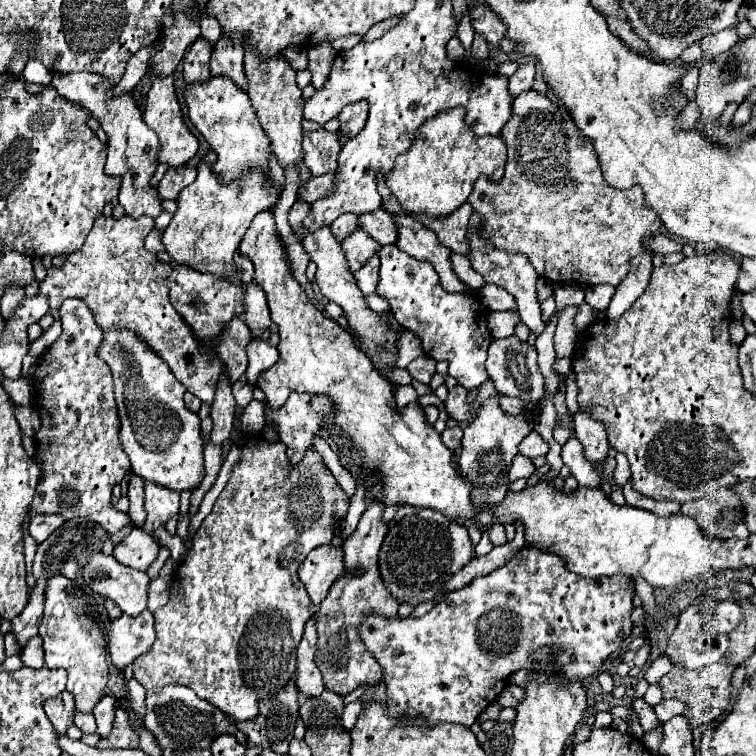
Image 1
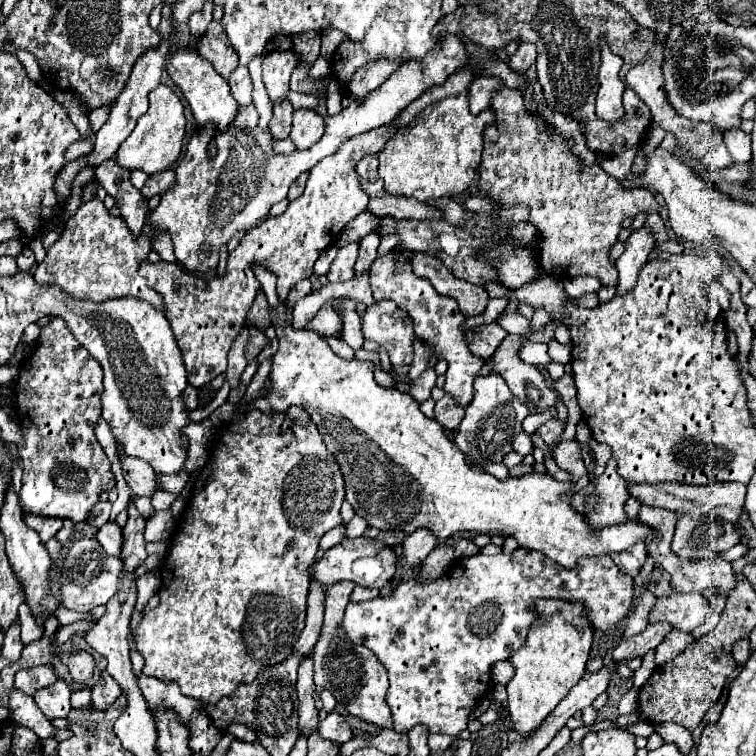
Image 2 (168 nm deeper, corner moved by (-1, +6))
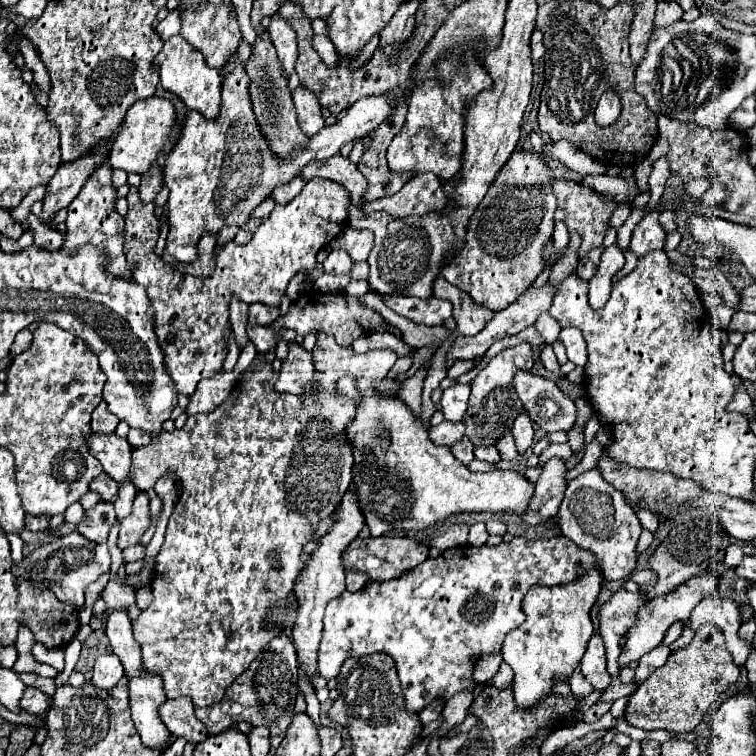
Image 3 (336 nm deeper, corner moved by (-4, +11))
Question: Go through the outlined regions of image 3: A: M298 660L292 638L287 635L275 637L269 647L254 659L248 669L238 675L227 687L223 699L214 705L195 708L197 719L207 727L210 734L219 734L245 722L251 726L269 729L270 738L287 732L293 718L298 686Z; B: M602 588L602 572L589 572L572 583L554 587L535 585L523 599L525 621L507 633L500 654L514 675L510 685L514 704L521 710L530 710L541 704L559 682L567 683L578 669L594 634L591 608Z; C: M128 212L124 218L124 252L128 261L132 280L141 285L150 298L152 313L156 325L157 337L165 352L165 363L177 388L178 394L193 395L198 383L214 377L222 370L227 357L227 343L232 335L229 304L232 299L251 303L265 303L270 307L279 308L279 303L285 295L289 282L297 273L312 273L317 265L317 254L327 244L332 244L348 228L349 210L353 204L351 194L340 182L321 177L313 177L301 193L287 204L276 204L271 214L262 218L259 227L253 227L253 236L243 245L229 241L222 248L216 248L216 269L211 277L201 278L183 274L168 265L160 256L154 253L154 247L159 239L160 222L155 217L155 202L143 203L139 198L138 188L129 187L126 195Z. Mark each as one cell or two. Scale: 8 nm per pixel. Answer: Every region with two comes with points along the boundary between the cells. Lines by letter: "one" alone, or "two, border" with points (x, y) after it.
A: one
B: one
C: one

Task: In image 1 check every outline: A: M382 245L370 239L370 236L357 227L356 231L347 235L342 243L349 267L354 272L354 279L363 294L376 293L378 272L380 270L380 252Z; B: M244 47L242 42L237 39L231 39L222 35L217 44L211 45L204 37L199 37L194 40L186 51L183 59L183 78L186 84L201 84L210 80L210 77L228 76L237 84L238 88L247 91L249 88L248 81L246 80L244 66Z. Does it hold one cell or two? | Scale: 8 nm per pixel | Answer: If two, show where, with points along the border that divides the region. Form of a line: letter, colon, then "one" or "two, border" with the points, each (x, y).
A: two, border (377, 255), (372, 255), (355, 272)
B: two, border (213, 45), (209, 57), (209, 71), (212, 76)

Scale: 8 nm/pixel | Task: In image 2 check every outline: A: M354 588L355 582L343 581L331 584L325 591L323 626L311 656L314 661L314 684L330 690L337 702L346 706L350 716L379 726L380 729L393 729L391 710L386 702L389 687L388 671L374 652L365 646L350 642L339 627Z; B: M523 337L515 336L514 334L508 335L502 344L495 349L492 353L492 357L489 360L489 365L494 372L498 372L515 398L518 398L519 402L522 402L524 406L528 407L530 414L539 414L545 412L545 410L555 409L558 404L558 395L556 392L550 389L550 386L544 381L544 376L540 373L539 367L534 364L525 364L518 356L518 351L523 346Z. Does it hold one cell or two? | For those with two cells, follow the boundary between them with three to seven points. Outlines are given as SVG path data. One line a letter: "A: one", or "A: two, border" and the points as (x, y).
A: one
B: one

